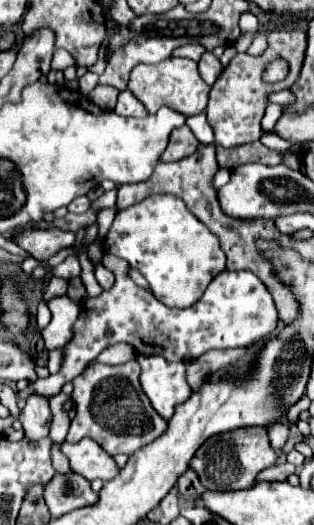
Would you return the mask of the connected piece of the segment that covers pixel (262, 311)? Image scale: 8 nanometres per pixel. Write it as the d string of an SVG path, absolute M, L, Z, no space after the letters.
M105 252L102 264L114 273L116 284L112 290L104 290L98 298L88 298L82 302L80 322L76 322L76 330L72 342L64 346L64 362L58 374L48 378L38 378L26 389L18 392L18 402L26 399L32 392L44 396L54 396L60 388L82 374L82 370L106 348L118 342L128 342L140 354L158 354L164 356L168 362L186 362L202 356L214 348L236 348L236 346L250 346L278 326L278 310L274 304L272 294L260 282L260 278L248 270L230 272L222 270L208 286L200 302L192 304L190 308L176 310L164 306L156 300L148 290L136 286L128 276L130 266L125 260Z

